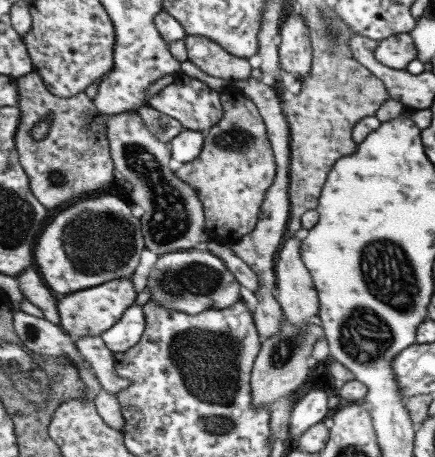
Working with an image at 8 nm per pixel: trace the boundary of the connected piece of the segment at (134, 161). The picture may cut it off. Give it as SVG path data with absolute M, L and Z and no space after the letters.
M136 109L105 119L105 135L115 171L119 171L132 187L125 199L142 209L139 220L144 249L159 257L179 249L191 249L195 243L205 242L207 233L201 202L195 197L193 189L181 183L176 174L169 170L168 146L147 131Z

